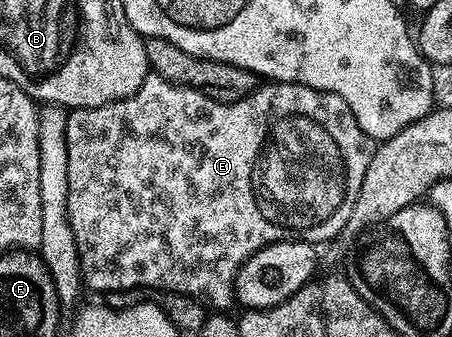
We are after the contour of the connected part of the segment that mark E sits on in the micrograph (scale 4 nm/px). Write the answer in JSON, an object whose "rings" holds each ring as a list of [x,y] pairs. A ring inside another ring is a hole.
{"rings":[[[150,74],[142,82],[142,86],[132,96],[128,96],[124,100],[115,100],[109,104],[102,106],[94,106],[86,108],[77,106],[76,109],[68,112],[68,121],[66,122],[66,149],[69,158],[69,192],[68,192],[68,217],[67,226],[74,234],[74,242],[77,243],[77,256],[80,259],[80,270],[83,276],[83,283],[88,288],[92,287],[96,292],[120,292],[123,288],[148,288],[147,290],[163,290],[165,292],[183,292],[186,296],[193,296],[194,299],[203,302],[212,310],[228,310],[231,304],[234,304],[234,285],[236,283],[236,272],[240,269],[240,265],[244,261],[250,259],[259,248],[264,248],[268,244],[276,244],[280,240],[307,240],[313,239],[312,232],[316,232],[321,228],[326,232],[330,226],[327,222],[336,211],[344,204],[347,196],[355,197],[359,193],[362,186],[362,178],[366,178],[366,166],[370,166],[370,158],[374,151],[374,141],[365,134],[362,126],[358,126],[358,122],[354,118],[354,114],[350,110],[350,106],[346,106],[346,102],[342,102],[342,98],[336,92],[319,92],[317,88],[311,88],[305,84],[285,84],[283,82],[268,82],[257,87],[254,94],[250,94],[246,98],[242,98],[233,104],[219,104],[214,98],[206,98],[206,94],[202,94],[198,90],[190,90],[183,88],[177,84],[166,82],[160,76]]]}

